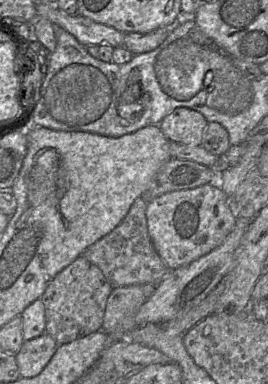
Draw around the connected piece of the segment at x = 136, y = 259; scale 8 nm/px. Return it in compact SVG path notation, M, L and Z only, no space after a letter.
M138 197L123 221L82 254L100 268L113 288L136 284L157 285L171 271L157 253L149 236L146 218L148 202L144 197Z

